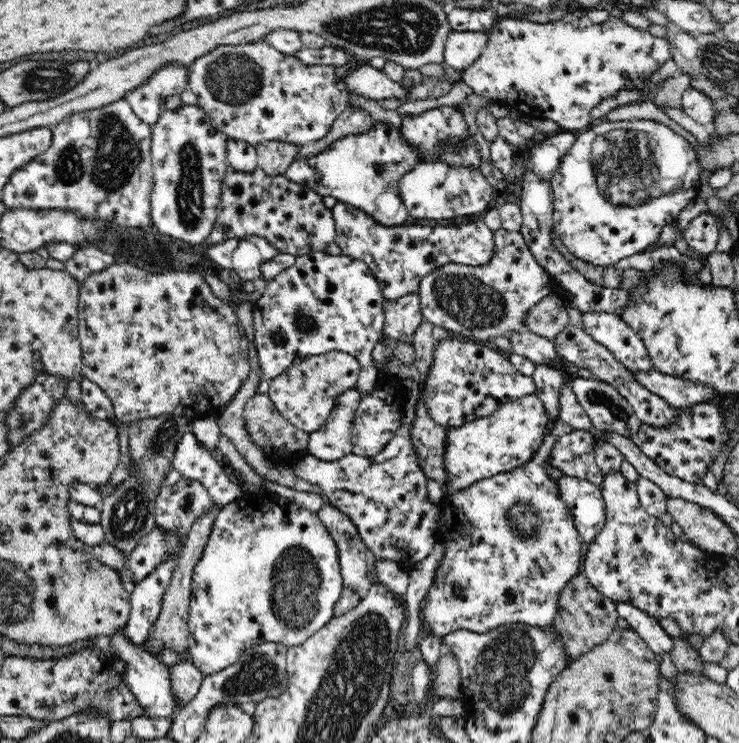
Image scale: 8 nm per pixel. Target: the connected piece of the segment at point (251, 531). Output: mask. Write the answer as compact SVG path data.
M272 491L244 492L216 511L206 546L194 567L188 660L210 676L232 666L254 646L266 642L298 646L334 618L334 603L342 589L338 547L317 513Z

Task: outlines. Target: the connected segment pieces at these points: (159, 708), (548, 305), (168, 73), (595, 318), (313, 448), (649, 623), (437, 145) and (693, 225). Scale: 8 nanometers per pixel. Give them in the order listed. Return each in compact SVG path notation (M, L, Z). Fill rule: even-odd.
M121 630L114 632L114 635L110 635L109 642L114 647L115 656L126 663L124 681L142 707L143 714L149 719L170 718L170 716L178 714L185 704L178 699L178 695L172 689L171 666L148 654L141 645L128 642Z
M553 292L530 310L526 330L552 341L568 326L569 320L569 307L561 296Z
M167 62L167 65L156 69L138 88L126 94L132 110L146 124L153 125L160 120L166 108L168 96L184 94L190 83L190 67L177 66L178 62Z
M606 312L582 314L582 324L587 334L602 344L626 369L646 372L654 368L644 342L622 317Z
M354 389L342 392L327 422L309 433L308 452L318 459L333 461L350 453L351 430L361 394Z
M628 602L615 603L619 616L628 621L630 629L656 653L670 651L673 639L660 627L660 622Z
M457 106L439 107L425 111L417 116L405 115L400 129L402 129L402 135L412 145L422 149L422 153L426 155L426 158L441 149L446 141L452 141L453 143L454 139L463 139L466 135L469 135L464 116L462 116Z
M708 212L694 218L685 230L687 245L704 259L716 250L720 236L718 221Z

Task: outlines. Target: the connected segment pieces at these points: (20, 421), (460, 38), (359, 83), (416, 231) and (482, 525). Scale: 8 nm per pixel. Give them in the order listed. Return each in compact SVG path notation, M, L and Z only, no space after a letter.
M40 372L34 385L20 394L17 408L9 418L10 445L17 445L20 439L37 429L48 418L50 406L66 394L67 378Z
M453 31L445 42L443 61L454 70L469 67L486 46L487 32Z
M361 63L356 72L348 74L346 85L352 93L356 92L375 101L393 96L400 98L408 94L400 83L388 78L384 70L376 69L368 63Z
M336 201L331 210L335 225L334 242L338 244L342 256L349 256L354 260L360 260L368 265L374 276L380 283L383 297L390 302L400 300L406 294L417 294L422 282L422 278L441 266L456 263L459 265L480 266L486 264L494 252L494 235L481 217L476 218L473 223L460 226L425 226L406 225L384 226L376 222L368 213L352 205Z
M538 365L533 381L536 386L533 393L546 410L550 423L534 455L514 470L484 478L460 492L447 493L438 503L436 543L443 546L443 555L434 571L421 614L424 625L440 637L460 629L488 634L507 625L548 628L554 620L559 594L570 578L580 572L585 544L566 501L562 499L559 482L550 472L553 467L550 454L559 438L556 425L561 422L560 392L565 386L565 372L548 365Z

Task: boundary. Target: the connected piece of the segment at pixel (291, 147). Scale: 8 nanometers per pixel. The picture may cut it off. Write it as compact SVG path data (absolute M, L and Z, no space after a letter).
M262 142L256 146L257 164L264 173L284 175L295 156L299 146L295 144L284 144L283 142Z

